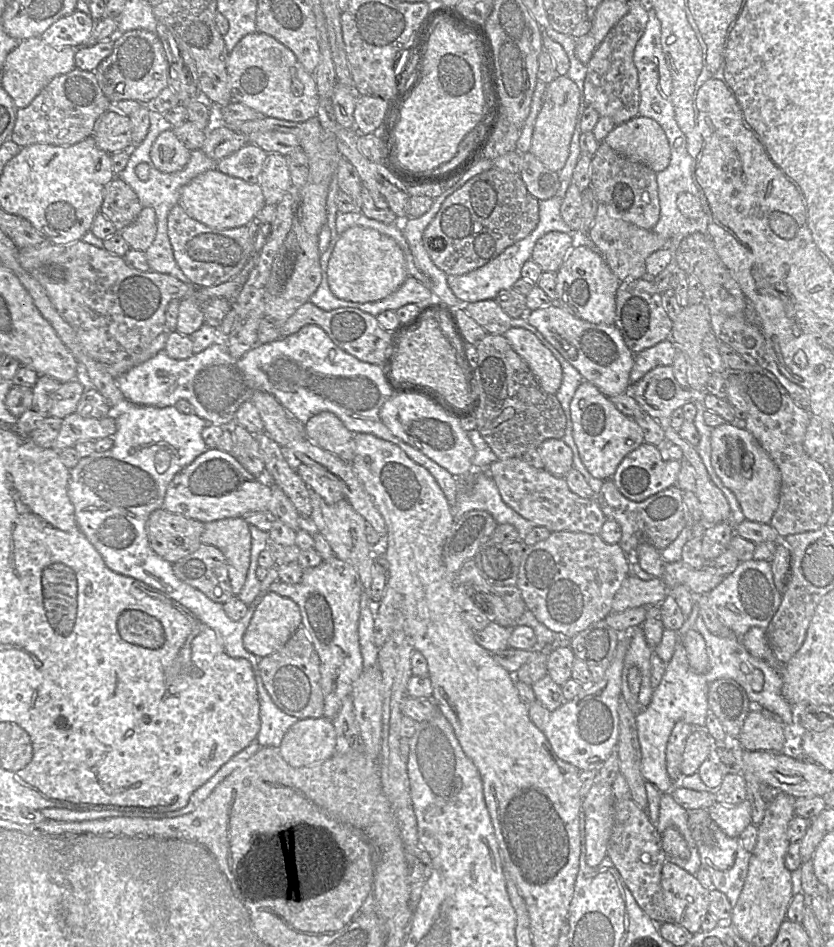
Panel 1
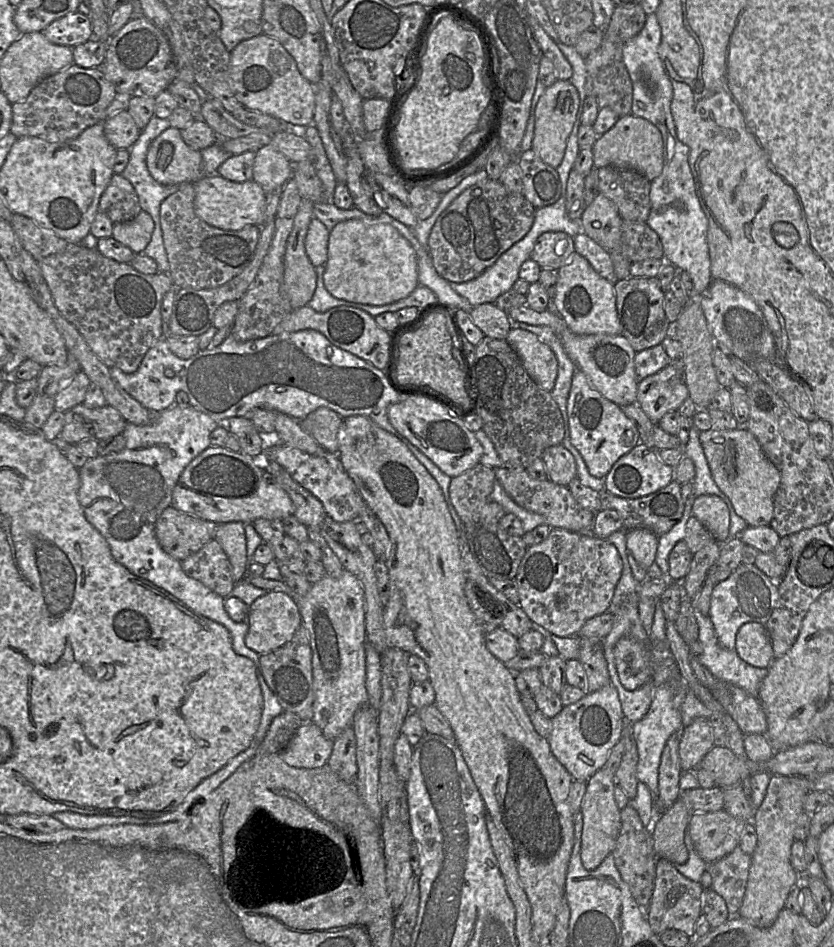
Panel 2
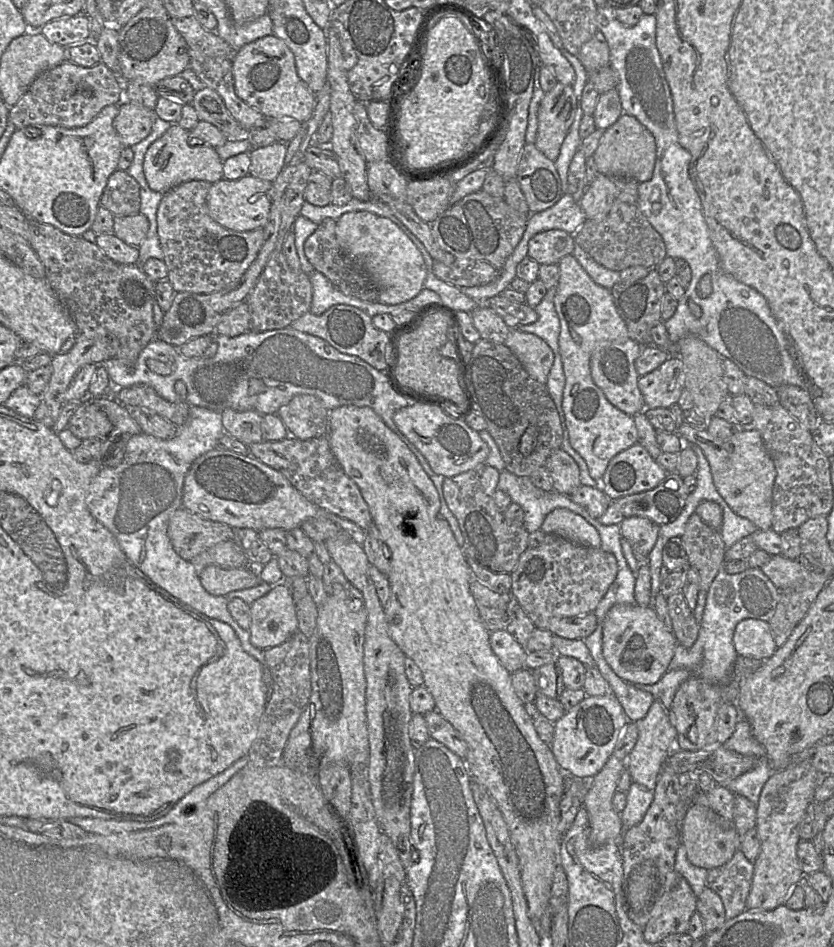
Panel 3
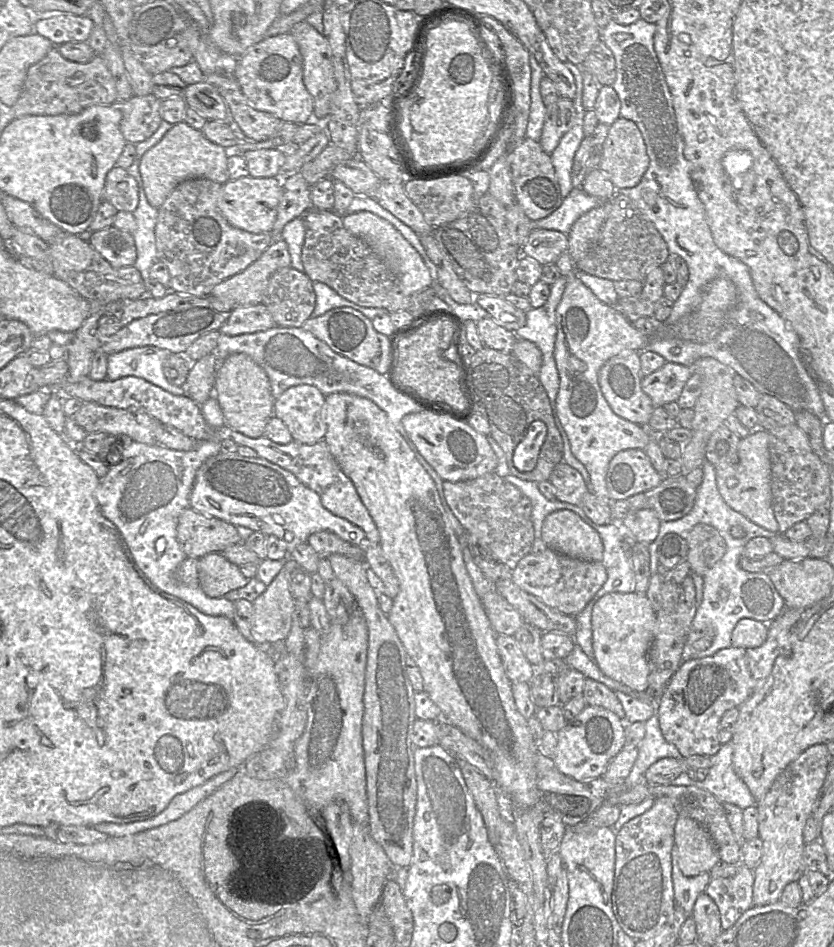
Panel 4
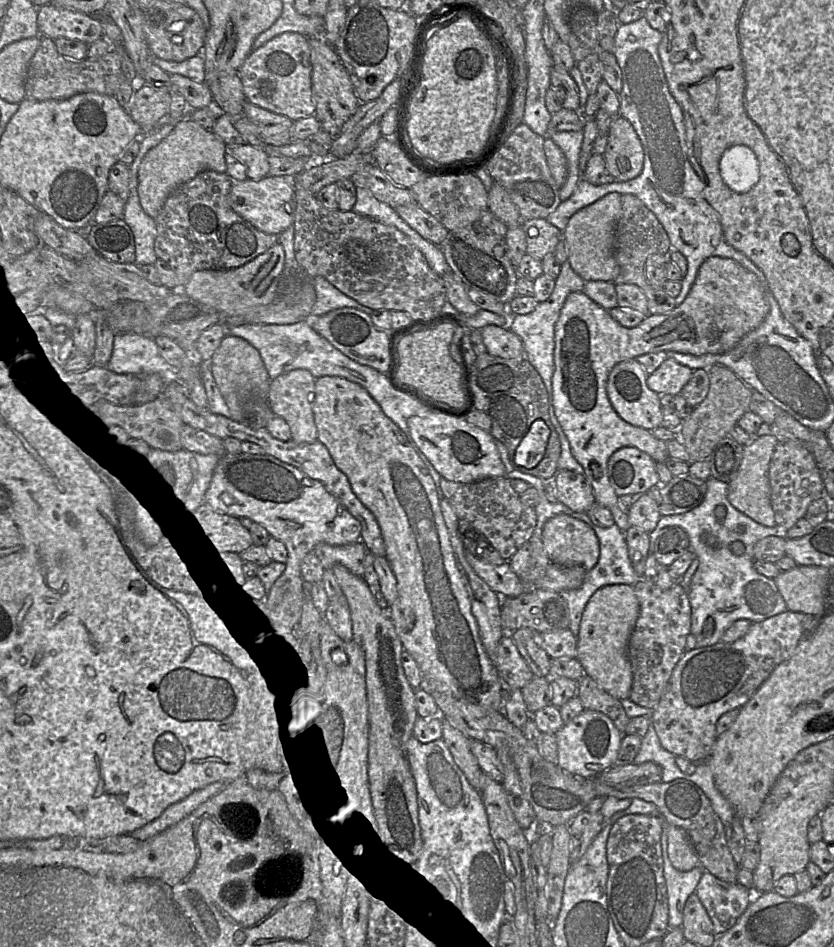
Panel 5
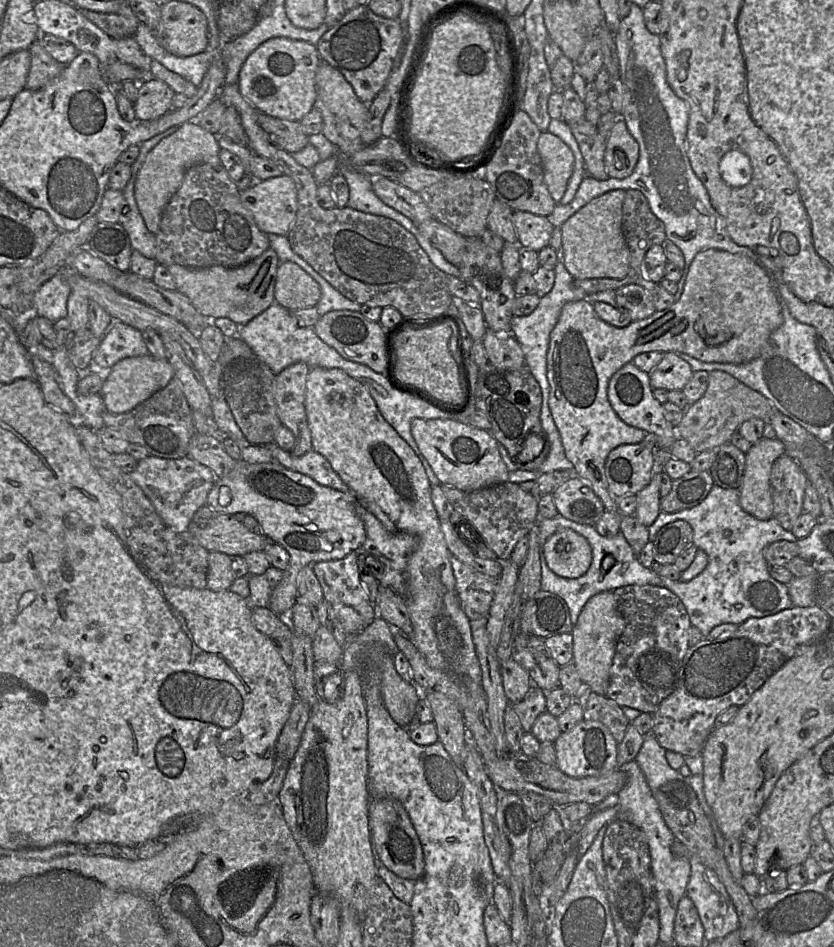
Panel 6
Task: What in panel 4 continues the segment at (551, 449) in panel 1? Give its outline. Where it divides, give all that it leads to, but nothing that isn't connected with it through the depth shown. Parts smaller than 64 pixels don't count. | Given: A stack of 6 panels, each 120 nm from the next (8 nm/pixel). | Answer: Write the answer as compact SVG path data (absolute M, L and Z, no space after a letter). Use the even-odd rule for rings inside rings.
M561 461L552 470L549 481L554 486L556 500L578 505L581 507L582 498L589 491L589 488L583 480L581 474L576 469L572 468L564 461Z

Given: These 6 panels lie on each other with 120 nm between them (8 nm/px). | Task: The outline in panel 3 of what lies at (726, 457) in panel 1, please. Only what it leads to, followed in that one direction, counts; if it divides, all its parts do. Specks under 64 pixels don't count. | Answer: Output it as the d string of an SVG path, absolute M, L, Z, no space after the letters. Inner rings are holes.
M683 423L677 429L677 434L684 442L691 442L702 449L709 462L714 485L733 512L750 520L758 530L771 529L776 468L765 448L761 433L758 430L740 431L729 440L720 440L710 435L707 430Z

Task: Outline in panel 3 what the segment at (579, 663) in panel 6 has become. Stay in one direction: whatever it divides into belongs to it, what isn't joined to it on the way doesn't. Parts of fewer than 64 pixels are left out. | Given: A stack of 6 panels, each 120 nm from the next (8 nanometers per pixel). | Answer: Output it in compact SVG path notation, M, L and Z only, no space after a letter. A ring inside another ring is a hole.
M615 605L606 614L602 654L615 674L630 684L652 685L668 671L679 642L665 627L652 606Z

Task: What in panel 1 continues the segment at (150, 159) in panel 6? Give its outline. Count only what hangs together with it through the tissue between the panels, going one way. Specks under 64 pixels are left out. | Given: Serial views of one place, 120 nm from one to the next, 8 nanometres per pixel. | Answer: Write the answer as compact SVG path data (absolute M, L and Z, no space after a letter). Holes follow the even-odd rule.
M173 129L159 134L154 141L150 158L163 173L173 173L185 167L190 159L190 150L176 137Z

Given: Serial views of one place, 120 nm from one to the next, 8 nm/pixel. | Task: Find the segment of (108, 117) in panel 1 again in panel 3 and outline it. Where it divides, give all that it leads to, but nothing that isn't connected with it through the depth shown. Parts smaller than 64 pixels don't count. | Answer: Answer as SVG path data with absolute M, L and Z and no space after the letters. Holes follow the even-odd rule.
M122 99L118 104L119 112L113 127L124 147L132 147L144 140L151 132L156 115L149 110Z

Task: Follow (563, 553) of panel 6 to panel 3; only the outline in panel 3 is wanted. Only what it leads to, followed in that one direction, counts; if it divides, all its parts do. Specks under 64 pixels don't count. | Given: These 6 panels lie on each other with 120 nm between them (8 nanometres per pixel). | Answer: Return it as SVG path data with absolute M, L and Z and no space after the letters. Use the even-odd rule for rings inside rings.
M564 508L550 512L541 527L546 534L555 534L581 546L601 548L598 531L583 517Z

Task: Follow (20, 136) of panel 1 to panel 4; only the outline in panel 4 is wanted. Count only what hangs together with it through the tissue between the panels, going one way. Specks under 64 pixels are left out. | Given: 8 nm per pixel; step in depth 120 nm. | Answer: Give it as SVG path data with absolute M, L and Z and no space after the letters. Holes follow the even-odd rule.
M53 46L26 73L23 88L12 109L15 118L27 115L74 115L95 105L112 105L117 101L114 79L104 58L96 54L85 64L69 61Z

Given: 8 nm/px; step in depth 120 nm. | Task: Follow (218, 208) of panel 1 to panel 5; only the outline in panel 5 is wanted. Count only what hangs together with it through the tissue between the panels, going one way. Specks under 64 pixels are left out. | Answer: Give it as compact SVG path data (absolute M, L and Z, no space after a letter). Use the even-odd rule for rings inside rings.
M270 176L260 180L233 181L229 204L234 212L251 223L257 230L279 236L293 225L296 209L294 185L291 178Z

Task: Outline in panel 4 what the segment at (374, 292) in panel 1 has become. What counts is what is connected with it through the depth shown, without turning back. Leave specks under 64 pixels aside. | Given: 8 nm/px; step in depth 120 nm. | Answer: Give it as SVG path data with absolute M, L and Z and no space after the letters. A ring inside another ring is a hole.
M359 211L344 215L343 224L351 234L364 240L387 264L404 295L412 295L431 286L432 278L422 257L390 222L372 212Z

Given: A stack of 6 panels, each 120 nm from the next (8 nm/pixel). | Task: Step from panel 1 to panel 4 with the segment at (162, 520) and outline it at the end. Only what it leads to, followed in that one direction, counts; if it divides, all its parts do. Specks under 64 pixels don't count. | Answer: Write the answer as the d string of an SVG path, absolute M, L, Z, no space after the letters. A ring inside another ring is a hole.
M190 507L179 516L177 539L186 556L198 560L242 542L235 525Z

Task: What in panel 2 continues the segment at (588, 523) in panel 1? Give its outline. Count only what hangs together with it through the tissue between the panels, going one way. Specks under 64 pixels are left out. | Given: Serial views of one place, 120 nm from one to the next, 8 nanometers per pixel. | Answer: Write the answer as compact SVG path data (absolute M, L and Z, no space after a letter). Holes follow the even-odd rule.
M493 468L495 478L507 495L522 508L539 514L544 518L544 524L550 528L561 528L580 534L592 534L595 514L581 507L573 498L567 486L553 483L549 479L536 480L528 475L526 469Z

